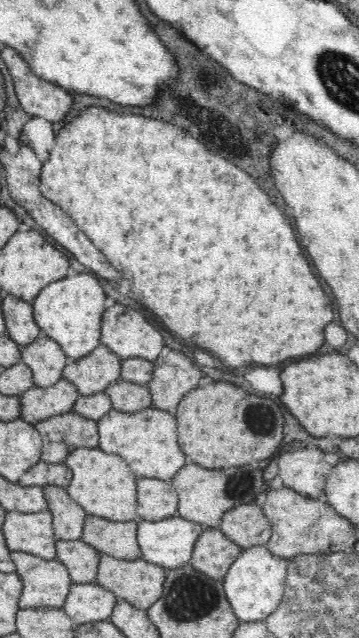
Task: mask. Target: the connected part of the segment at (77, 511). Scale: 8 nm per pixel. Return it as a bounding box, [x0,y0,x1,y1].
[43,486,87,540]

